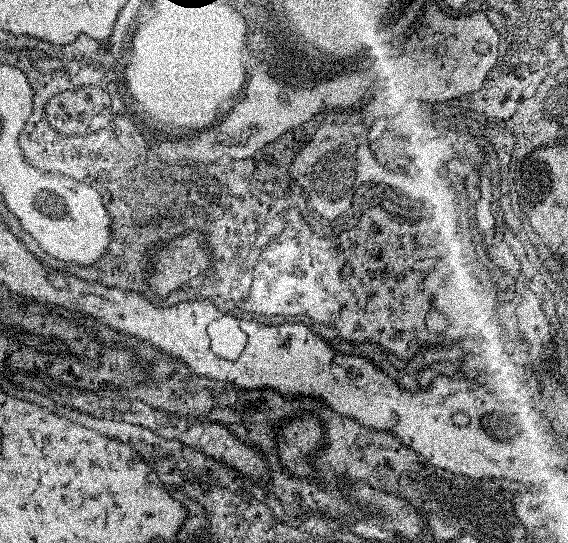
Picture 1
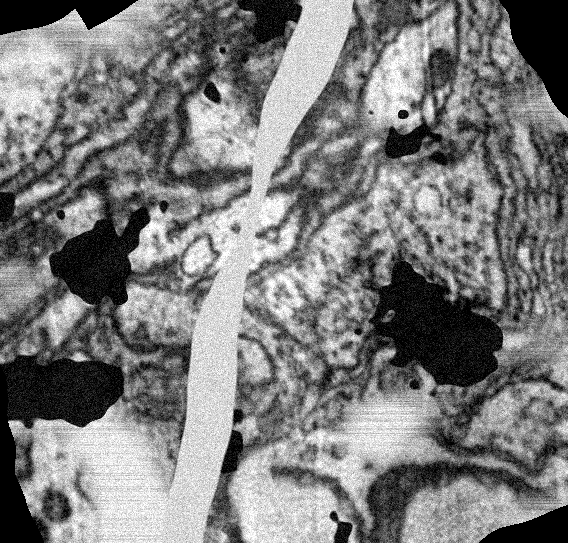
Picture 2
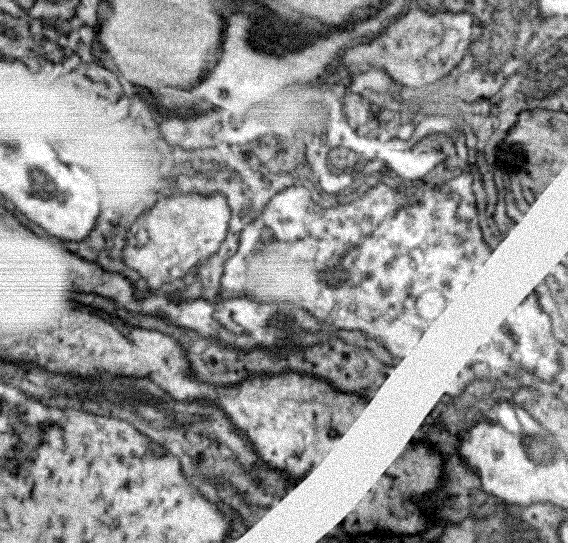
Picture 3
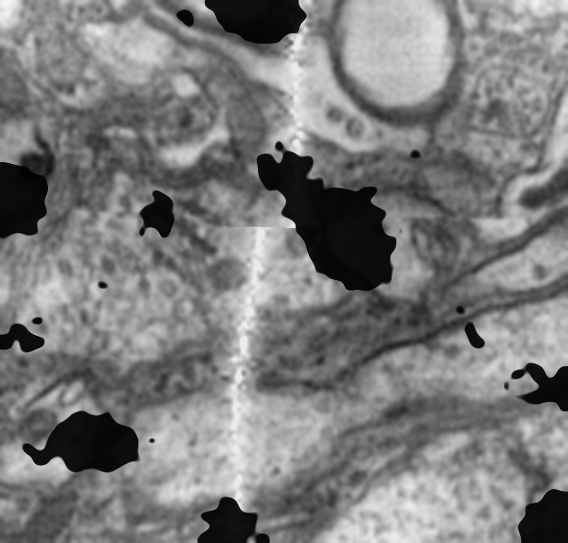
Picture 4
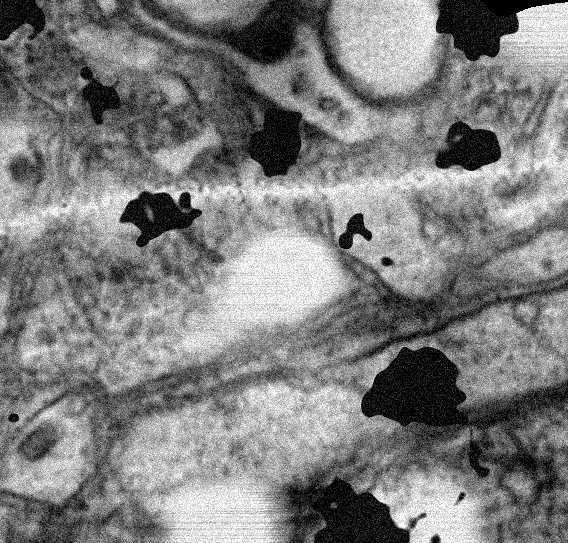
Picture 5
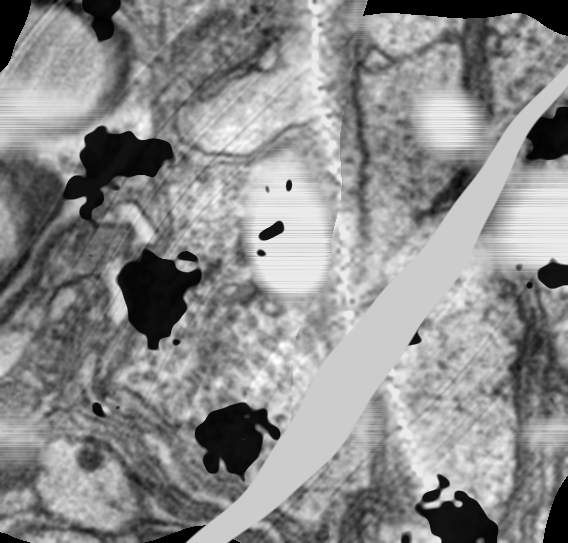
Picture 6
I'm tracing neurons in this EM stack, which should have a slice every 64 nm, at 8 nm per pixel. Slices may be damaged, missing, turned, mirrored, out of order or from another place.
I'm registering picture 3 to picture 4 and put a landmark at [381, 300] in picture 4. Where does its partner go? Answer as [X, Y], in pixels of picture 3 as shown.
[175, 287]

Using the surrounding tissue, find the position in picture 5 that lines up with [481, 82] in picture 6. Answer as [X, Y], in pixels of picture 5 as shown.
[539, 409]

